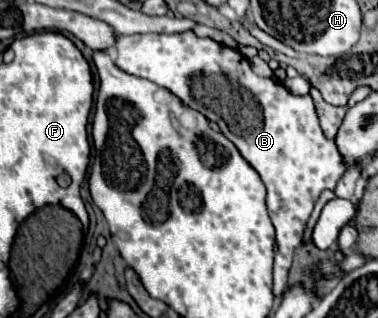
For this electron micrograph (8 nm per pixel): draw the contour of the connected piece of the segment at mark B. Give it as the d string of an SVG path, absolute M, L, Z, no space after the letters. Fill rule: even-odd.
M193 32L121 36L121 38L117 38L117 62L115 64L127 74L151 80L157 86L163 86L163 88L171 90L187 106L199 110L211 122L217 122L223 136L229 138L237 146L241 156L259 172L259 176L261 176L261 180L265 182L265 188L267 188L269 218L271 218L271 222L273 222L273 226L277 230L277 248L279 248L279 252L275 254L273 294L281 296L285 292L285 286L287 286L287 276L289 276L293 252L301 244L305 224L307 224L307 220L309 220L309 216L313 212L313 206L315 206L319 194L323 190L335 190L337 180L349 168L349 164L341 156L335 140L331 140L331 138L327 138L323 134L313 98L309 94L305 94L305 96L291 94L279 82L275 84L271 78L257 76L251 70L247 58L239 50L223 46L223 44L211 40L211 38L197 38ZM193 78L199 78L197 96L195 96Z

